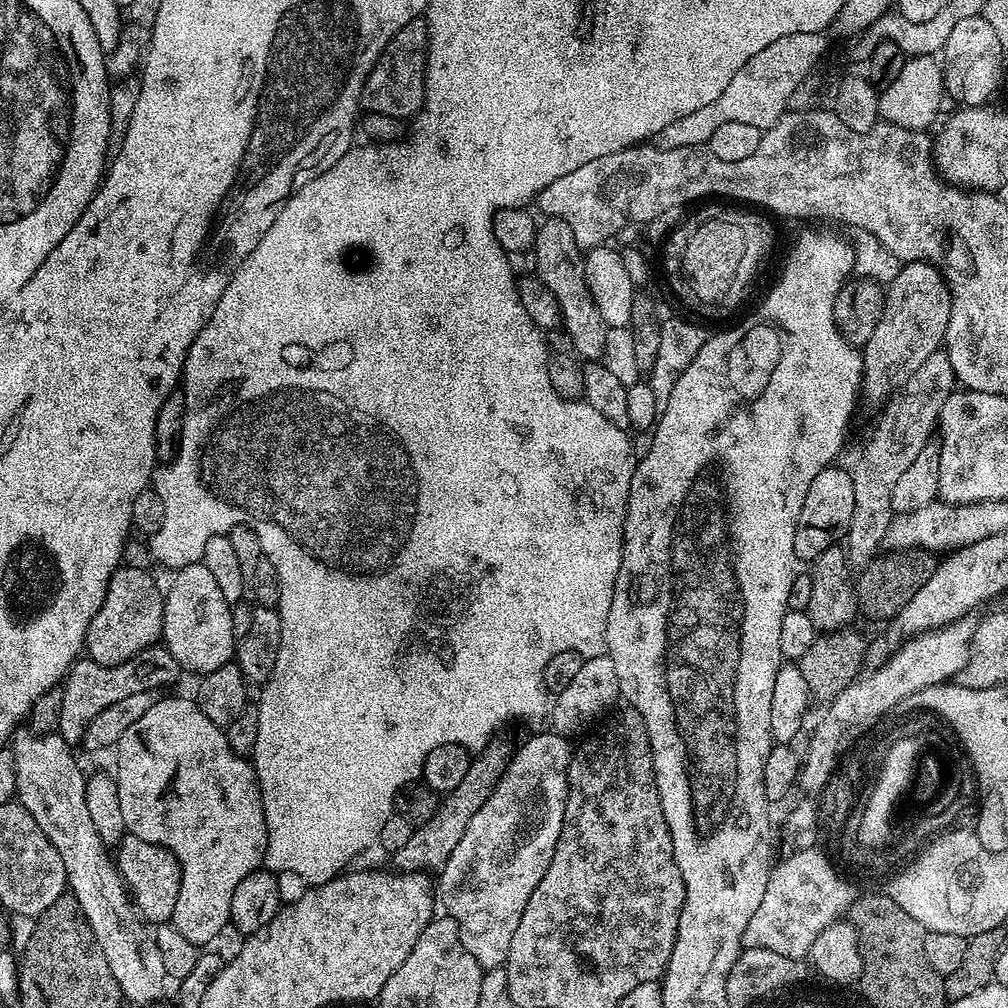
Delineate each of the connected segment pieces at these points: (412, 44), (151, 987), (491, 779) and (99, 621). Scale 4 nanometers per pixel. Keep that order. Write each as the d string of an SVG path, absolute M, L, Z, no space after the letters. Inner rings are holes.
M417 18L408 23L378 58L378 62L370 70L364 83L364 93L360 95L361 105L380 116L393 116L396 120L404 120L407 116L415 117L426 104L426 85L428 82L428 26L423 19Z
M17 731L10 741L18 770L16 783L18 802L23 808L30 810L34 822L38 822L38 826L44 831L48 841L58 850L64 863L64 873L68 875L70 894L78 902L86 922L90 922L90 930L94 930L94 938L98 938L98 946L102 946L102 954L106 954L106 966L110 966L110 974L114 974L118 982L121 997L127 1003L129 1000L132 1004L152 1004L164 996L166 975L162 954L159 953L155 942L150 943L149 937L148 940L144 937L145 925L128 895L128 889L124 886L116 861L110 852L107 852L109 849L95 828L93 819L90 818L86 802L86 773L84 774L79 762L72 757L73 745L67 744L59 734L27 731Z
M491 748L481 751L471 761L462 782L441 799L440 805L434 810L434 818L430 818L425 824L413 827L410 842L406 842L402 850L391 853L393 869L402 872L424 872L429 870L428 868L439 870L444 867L444 863L454 854L454 846L458 846L462 834L466 834L466 826L470 826L470 818L478 814L478 810L484 805L486 798L490 798L496 783L508 769L510 752L504 748Z
M127 566L117 568L116 573L108 579L108 589L102 606L97 608L88 627L86 656L88 652L89 658L92 659L91 663L108 670L116 666L112 664L124 664L131 656L132 659L139 657L141 652L151 649L161 639L163 606L164 597L160 592L156 593L156 580L150 573L143 572L140 568L127 568Z

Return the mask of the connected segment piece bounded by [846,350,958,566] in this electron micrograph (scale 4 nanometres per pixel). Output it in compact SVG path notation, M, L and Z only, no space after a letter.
M941 350L930 354L930 358L926 358L926 362L922 362L922 366L918 366L911 378L883 405L884 413L864 453L857 458L856 465L850 468L854 482L854 518L846 537L846 560L849 565L868 564L881 551L894 515L894 486L898 486L898 478L902 478L910 462L914 462L914 458L918 458L921 450L933 439L938 428L942 402L946 402L957 384L950 358Z

